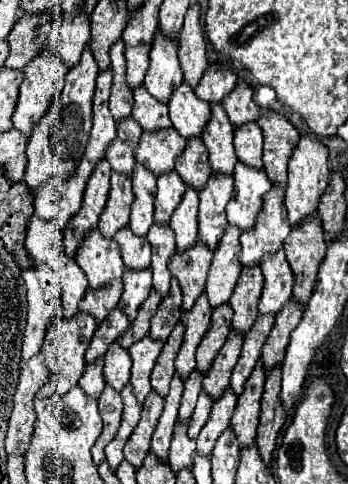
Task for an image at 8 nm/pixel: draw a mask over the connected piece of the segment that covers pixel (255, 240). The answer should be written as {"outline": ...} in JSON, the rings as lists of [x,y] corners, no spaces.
{"outline":[[[272,185],[272,189],[264,195],[262,209],[256,217],[256,223],[252,229],[242,233],[242,253],[240,261],[246,267],[258,265],[264,253],[274,253],[282,249],[284,239],[290,235],[290,221],[284,205],[284,187]]]}

